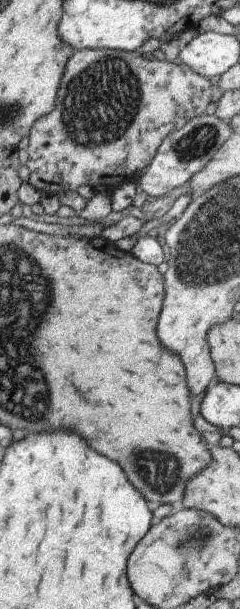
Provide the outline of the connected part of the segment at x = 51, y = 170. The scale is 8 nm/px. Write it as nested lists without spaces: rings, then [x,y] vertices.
[[[75,50],[74,54],[70,56],[70,60],[66,62],[66,68],[64,68],[64,72],[60,76],[58,90],[56,90],[56,96],[54,96],[54,108],[46,116],[40,116],[30,128],[28,146],[25,149],[26,153],[28,153],[28,161],[25,166],[29,170],[30,178],[28,178],[26,184],[41,193],[42,188],[46,190],[46,186],[54,186],[54,184],[62,184],[62,188],[75,188],[75,190],[78,186],[86,184],[90,185],[94,190],[102,191],[130,181],[136,170],[142,170],[142,168],[146,168],[150,164],[150,160],[154,158],[158,146],[168,136],[168,132],[174,128],[174,120],[176,120],[177,116],[190,119],[194,115],[199,116],[204,113],[206,106],[210,103],[213,83],[215,83],[213,80],[193,73],[189,67],[182,63],[176,65],[172,61],[148,60],[134,51]]]

